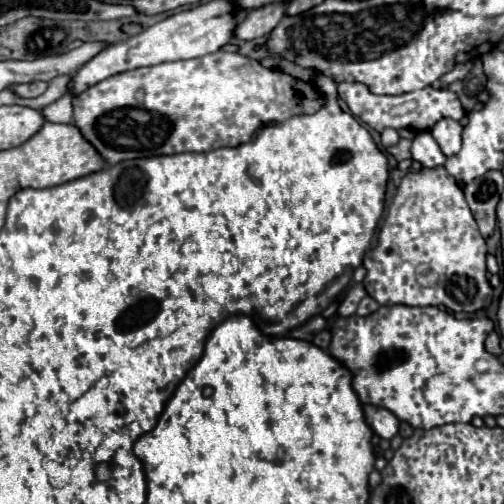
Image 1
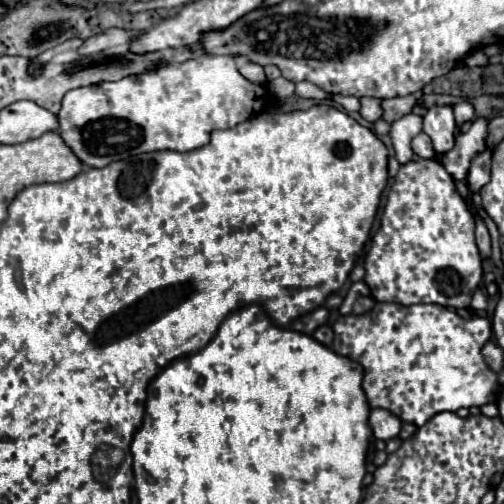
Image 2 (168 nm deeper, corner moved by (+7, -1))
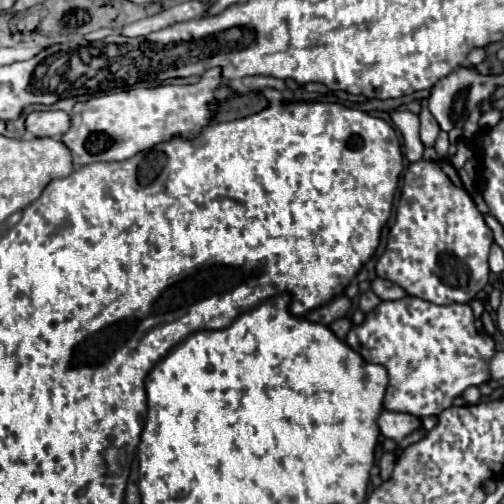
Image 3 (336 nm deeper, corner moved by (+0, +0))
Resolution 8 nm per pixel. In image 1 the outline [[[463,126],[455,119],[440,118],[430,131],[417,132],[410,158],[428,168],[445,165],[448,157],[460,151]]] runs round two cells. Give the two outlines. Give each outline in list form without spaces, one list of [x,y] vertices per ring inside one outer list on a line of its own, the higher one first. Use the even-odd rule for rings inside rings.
[[[440,118],[429,133],[438,143],[446,157],[456,155],[461,148],[461,135],[464,123],[451,118]]]
[[[429,131],[417,132],[412,140],[410,152],[411,159],[428,168],[443,166],[447,159]]]

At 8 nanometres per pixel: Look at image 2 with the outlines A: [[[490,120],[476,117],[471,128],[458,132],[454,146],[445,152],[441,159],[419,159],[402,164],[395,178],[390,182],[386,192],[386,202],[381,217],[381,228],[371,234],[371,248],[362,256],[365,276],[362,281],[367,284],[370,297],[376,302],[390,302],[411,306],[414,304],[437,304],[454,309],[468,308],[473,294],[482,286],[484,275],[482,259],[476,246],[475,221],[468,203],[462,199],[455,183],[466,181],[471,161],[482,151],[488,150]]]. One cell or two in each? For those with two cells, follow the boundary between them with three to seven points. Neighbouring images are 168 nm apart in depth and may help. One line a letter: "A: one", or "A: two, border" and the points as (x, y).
A: two, border (440, 160), (444, 169), (455, 181)

